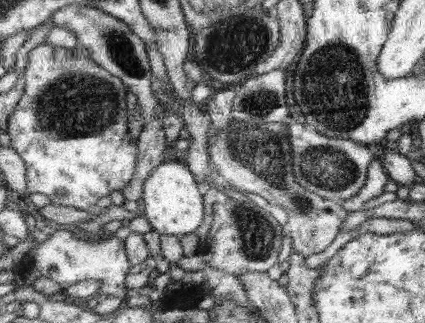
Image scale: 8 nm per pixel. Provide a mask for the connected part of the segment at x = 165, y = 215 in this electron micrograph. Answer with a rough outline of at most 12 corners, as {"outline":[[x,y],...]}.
{"outline":[[185,162],[157,165],[144,213],[160,235],[197,232],[204,190]]}

